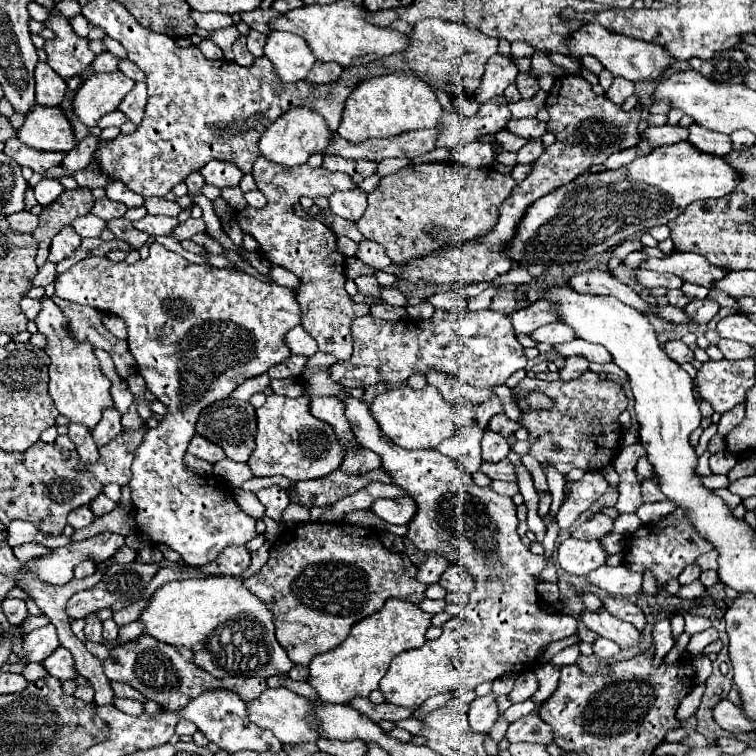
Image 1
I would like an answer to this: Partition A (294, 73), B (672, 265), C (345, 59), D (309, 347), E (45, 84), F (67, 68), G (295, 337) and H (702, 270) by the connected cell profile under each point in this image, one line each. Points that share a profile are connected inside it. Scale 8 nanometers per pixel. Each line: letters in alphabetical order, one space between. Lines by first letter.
A
B H
C
D G
E
F

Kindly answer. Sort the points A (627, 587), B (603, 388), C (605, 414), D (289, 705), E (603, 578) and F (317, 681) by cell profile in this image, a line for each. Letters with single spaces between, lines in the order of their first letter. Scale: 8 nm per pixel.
A E
B C
D
F

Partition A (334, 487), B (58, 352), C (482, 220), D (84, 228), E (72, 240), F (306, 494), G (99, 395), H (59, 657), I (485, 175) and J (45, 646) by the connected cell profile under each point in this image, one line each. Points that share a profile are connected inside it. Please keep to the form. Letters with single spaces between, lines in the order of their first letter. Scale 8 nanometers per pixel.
A F
B G
C I
D
E
H
J

